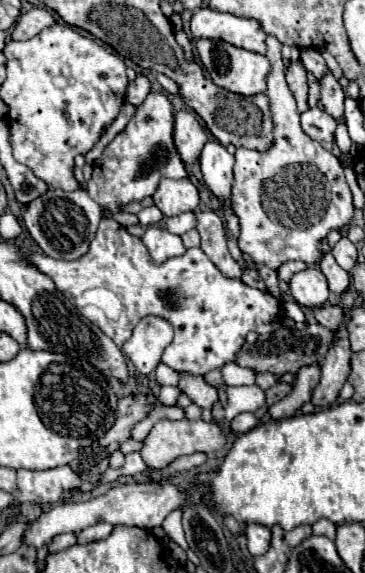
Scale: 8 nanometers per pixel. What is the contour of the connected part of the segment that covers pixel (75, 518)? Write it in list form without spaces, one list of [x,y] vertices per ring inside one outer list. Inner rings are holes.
[[[132,483],[132,485],[120,485],[110,489],[108,493],[94,497],[90,501],[68,501],[56,507],[46,509],[38,519],[34,519],[30,523],[30,527],[24,531],[22,543],[34,549],[44,547],[46,543],[50,543],[56,535],[62,533],[80,533],[82,529],[96,525],[100,521],[104,523],[112,523],[112,525],[128,525],[128,527],[140,527],[140,529],[152,529],[152,527],[160,527],[162,521],[166,519],[168,513],[172,513],[174,509],[178,509],[184,503],[184,493],[172,485],[160,485],[160,483]]]

